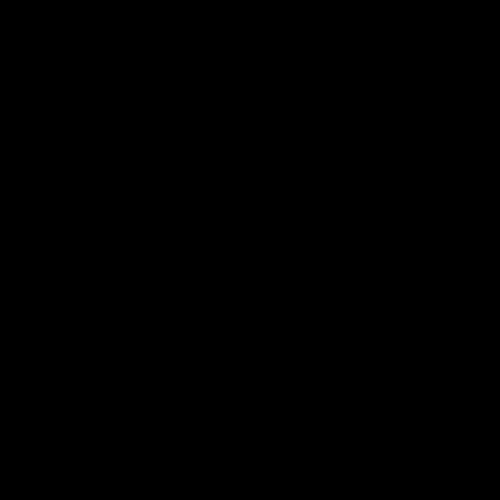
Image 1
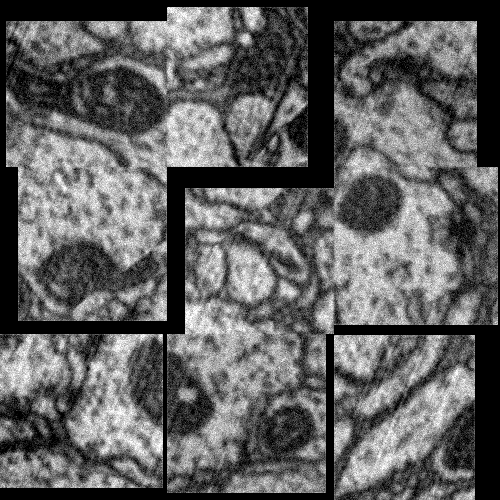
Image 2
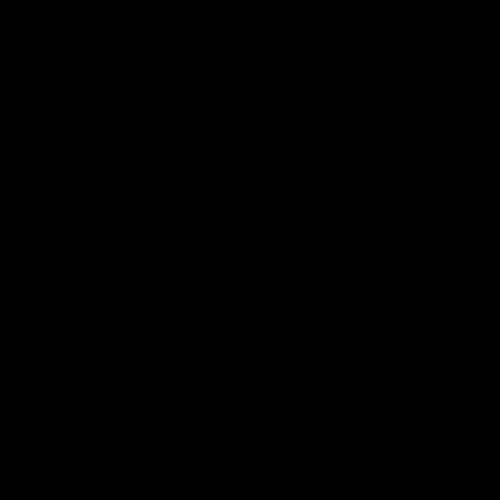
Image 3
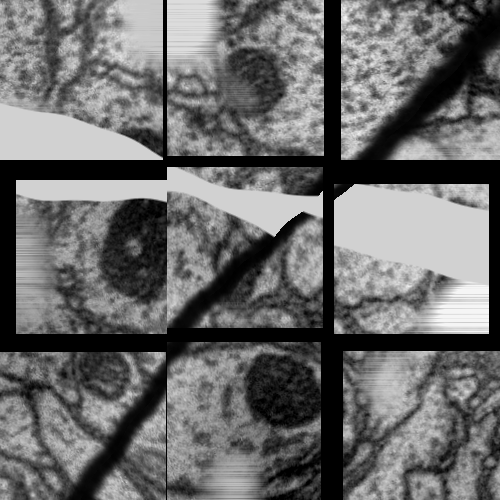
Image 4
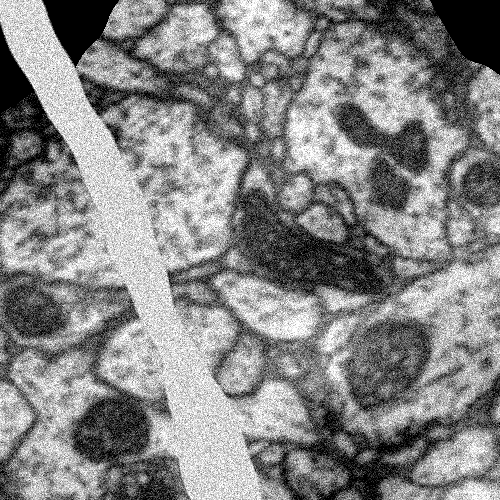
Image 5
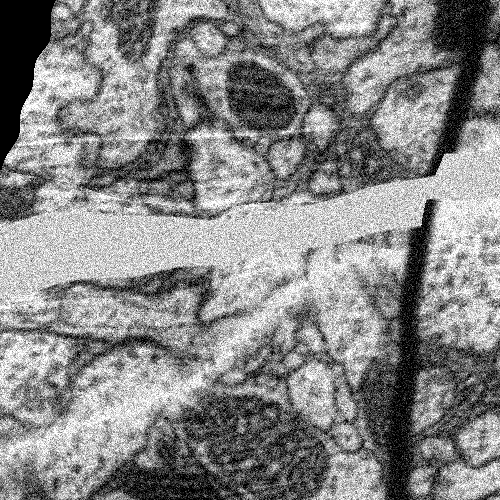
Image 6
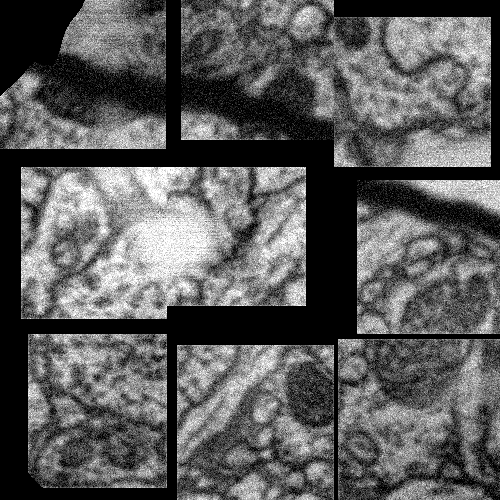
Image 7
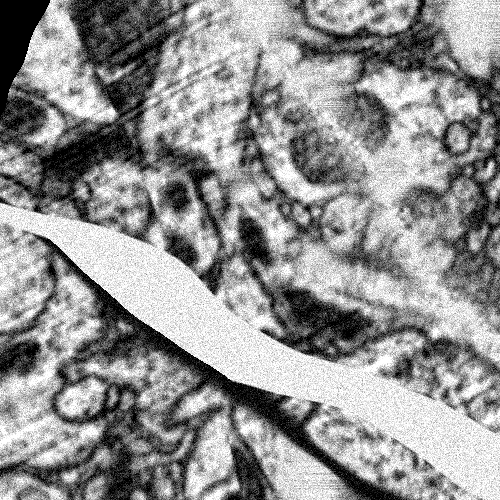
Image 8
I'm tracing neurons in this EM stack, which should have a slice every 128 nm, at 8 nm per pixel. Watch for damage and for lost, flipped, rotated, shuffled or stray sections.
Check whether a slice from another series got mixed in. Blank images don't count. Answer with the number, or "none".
none

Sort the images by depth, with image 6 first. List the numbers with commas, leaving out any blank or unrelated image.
6, 7, 8, 5, 4, 2

